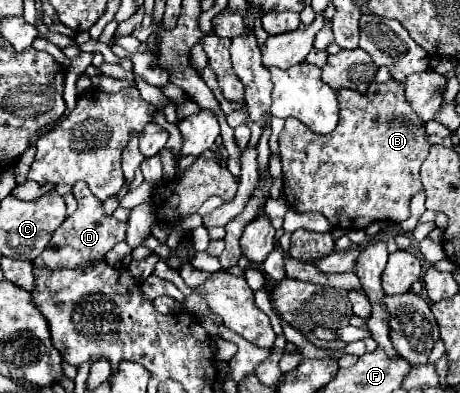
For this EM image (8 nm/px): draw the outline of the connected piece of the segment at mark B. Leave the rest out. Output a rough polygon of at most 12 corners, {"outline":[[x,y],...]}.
{"outline":[[404,84],[336,90],[278,138],[284,200],[332,226],[404,222],[424,122]]}

